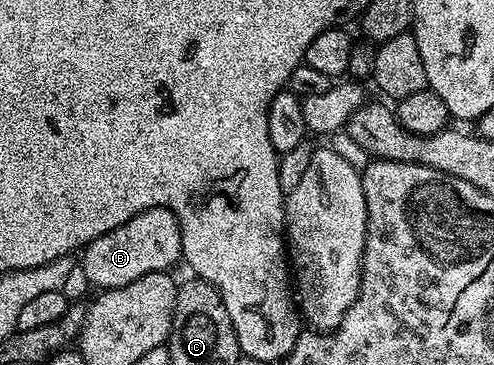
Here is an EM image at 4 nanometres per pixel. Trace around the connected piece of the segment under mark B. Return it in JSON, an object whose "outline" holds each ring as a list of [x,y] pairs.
{"outline":[[[160,205],[134,215],[122,227],[94,239],[84,246],[84,277],[97,290],[126,287],[134,279],[142,279],[147,273],[162,273],[171,270],[176,260],[181,260],[184,244],[180,238],[180,224],[176,216]]]}

